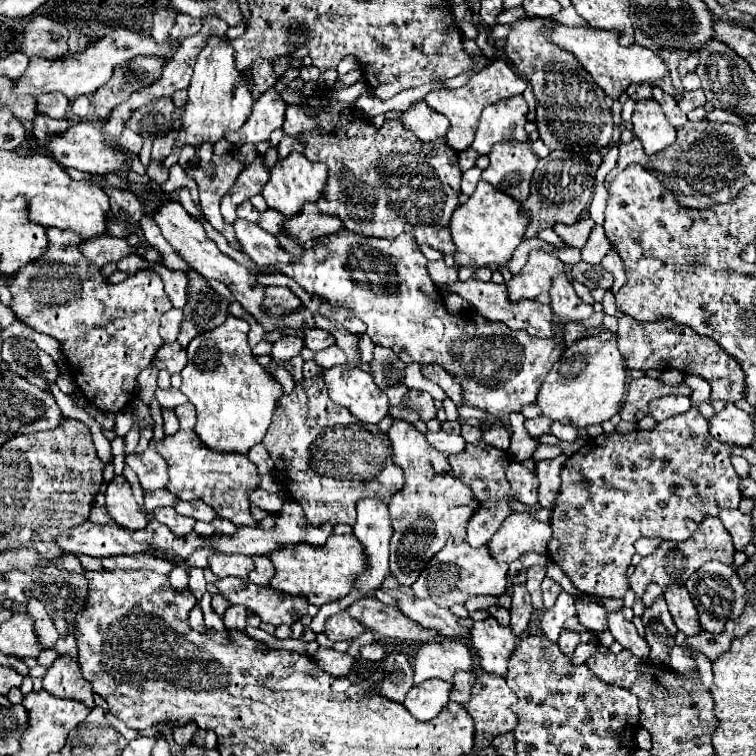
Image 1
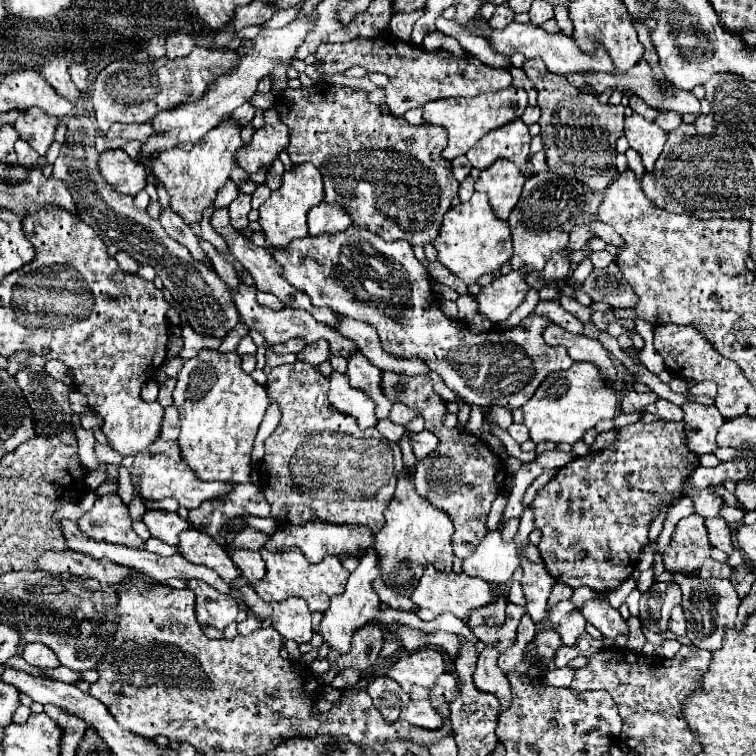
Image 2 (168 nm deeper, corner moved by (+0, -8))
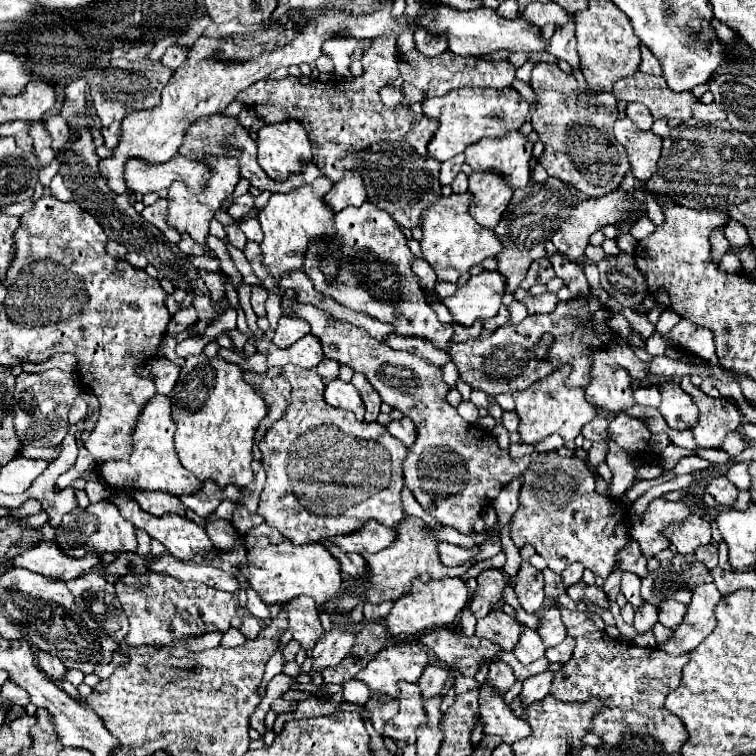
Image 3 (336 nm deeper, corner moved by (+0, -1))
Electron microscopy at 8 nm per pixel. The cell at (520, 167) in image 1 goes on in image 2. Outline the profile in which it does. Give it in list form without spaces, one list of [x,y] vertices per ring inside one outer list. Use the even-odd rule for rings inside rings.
[[[497,159],[491,167],[481,171],[481,177],[475,183],[475,191],[487,193],[493,211],[501,219],[507,219],[521,197],[525,179],[527,177],[515,167],[515,163],[509,159]]]

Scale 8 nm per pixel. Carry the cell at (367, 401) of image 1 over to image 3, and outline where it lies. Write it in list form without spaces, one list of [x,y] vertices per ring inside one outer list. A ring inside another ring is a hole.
[[[335,378],[325,388],[325,402],[329,406],[353,412],[359,422],[363,420],[365,406],[363,406],[363,400],[361,400],[361,396],[359,396],[359,392],[355,390],[353,384],[347,384],[347,382],[341,382],[339,378]]]

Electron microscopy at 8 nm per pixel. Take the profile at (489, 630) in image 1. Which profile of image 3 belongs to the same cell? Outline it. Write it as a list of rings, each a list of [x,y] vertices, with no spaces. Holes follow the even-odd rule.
[[[481,686],[479,712],[485,720],[485,734],[497,736],[505,744],[515,744],[515,740],[531,736],[531,726],[517,718],[505,704],[503,696],[495,694],[491,686]]]

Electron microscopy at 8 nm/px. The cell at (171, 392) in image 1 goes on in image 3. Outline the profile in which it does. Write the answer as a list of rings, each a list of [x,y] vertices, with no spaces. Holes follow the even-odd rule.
[[[159,358],[159,360],[153,362],[151,374],[153,374],[153,382],[157,386],[157,392],[159,394],[169,394],[175,386],[177,378],[179,378],[179,368],[171,360]]]

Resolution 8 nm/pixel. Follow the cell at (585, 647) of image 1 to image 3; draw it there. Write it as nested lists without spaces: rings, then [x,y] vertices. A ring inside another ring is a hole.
[[[541,672],[537,676],[531,676],[523,682],[523,690],[519,694],[521,698],[521,704],[527,706],[527,704],[533,704],[537,700],[543,700],[547,694],[549,694],[549,688],[551,688],[551,680],[553,680],[553,672]]]

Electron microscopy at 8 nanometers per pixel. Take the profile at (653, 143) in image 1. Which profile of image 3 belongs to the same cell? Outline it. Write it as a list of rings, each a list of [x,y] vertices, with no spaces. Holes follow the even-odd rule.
[[[629,118],[617,120],[613,134],[617,142],[627,150],[633,176],[641,182],[649,180],[657,172],[657,160],[661,154],[663,140],[657,138],[651,130],[641,132]]]

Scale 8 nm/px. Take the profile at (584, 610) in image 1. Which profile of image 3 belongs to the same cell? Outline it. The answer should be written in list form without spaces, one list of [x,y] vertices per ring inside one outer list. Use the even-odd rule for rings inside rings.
[[[545,608],[541,618],[539,618],[539,626],[537,626],[537,634],[541,636],[545,648],[557,646],[559,642],[565,640],[567,632],[565,626],[561,622],[561,614],[557,608]]]

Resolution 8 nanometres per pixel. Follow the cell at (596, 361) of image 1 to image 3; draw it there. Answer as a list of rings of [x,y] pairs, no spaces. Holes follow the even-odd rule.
[[[563,366],[559,370],[555,370],[553,374],[537,380],[535,384],[531,384],[525,390],[513,392],[513,400],[515,400],[515,412],[519,414],[519,436],[521,436],[521,444],[537,444],[543,438],[547,438],[549,434],[559,434],[563,440],[571,442],[579,436],[581,428],[591,422],[597,416],[597,410],[585,400],[585,392],[583,388],[567,388],[563,382],[565,378],[571,374],[569,366]]]

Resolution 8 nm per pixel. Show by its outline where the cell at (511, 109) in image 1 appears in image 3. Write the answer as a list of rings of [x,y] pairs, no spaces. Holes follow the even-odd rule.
[[[515,130],[505,138],[489,138],[471,144],[465,150],[465,158],[473,172],[497,172],[503,180],[509,180],[511,190],[517,190],[529,184],[531,150],[531,142]]]

